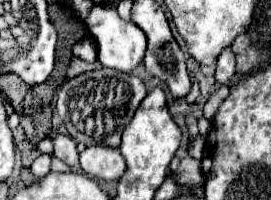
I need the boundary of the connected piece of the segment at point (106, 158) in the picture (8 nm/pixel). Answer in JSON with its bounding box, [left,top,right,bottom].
[79,147,125,181]

